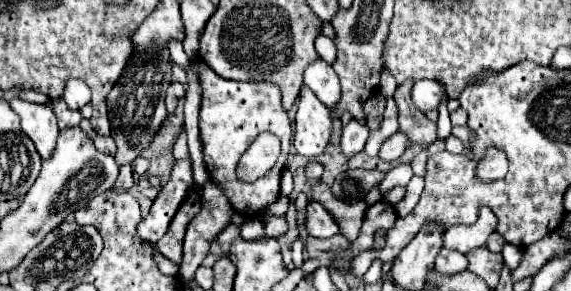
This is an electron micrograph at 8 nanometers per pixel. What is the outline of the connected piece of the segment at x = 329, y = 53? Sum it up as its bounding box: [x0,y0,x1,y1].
[315,35,335,65]

